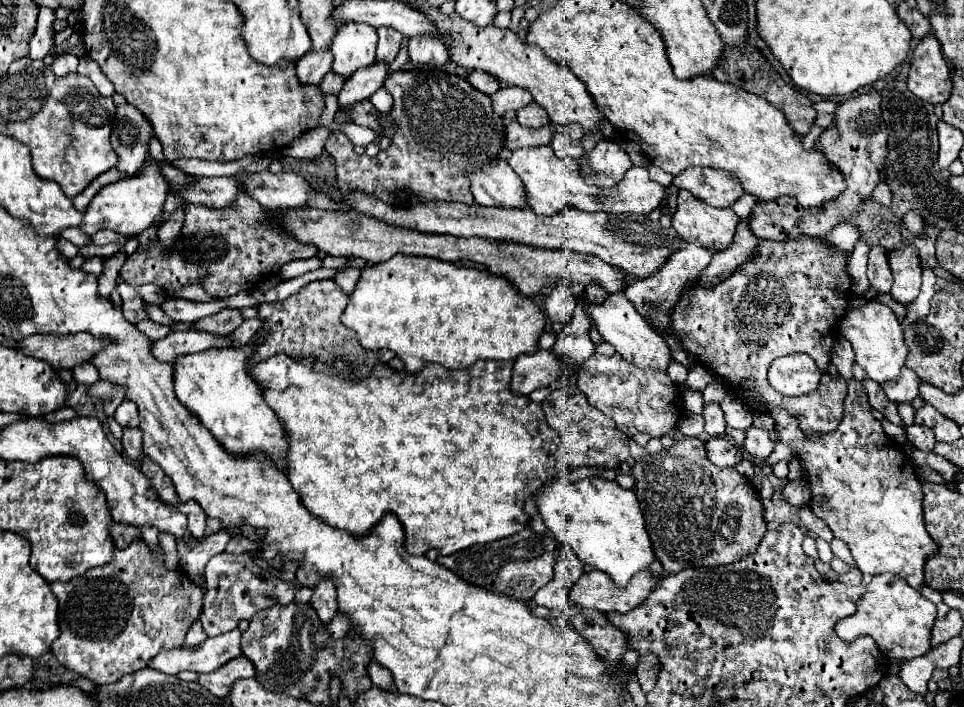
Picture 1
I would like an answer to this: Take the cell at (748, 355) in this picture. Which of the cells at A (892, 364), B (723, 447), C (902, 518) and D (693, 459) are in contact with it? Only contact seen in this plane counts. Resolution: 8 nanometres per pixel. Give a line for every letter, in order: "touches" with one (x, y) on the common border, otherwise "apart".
A: touches (838, 325)
B: apart
C: touches (791, 415)
D: apart

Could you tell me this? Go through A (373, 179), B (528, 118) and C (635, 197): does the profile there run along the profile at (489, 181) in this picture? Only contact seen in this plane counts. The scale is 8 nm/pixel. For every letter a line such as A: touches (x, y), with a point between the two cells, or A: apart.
A: touches (471, 191)
B: apart
C: touches (521, 181)

